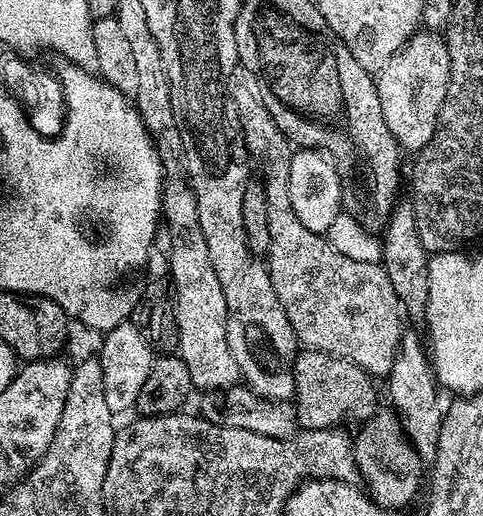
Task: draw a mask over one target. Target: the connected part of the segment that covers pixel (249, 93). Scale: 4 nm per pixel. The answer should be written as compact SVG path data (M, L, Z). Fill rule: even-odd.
M237 65L229 75L229 96L233 96L233 104L237 104L237 116L248 155L252 159L263 158L261 177L265 184L265 205L269 211L269 248L265 255L265 265L271 273L277 300L281 300L281 308L285 308L285 316L289 316L289 324L293 324L293 332L308 350L320 350L349 360L372 376L390 374L393 360L399 350L399 341L403 338L405 318L401 313L397 293L389 282L389 276L378 262L365 263L341 255L324 235L314 234L312 230L305 228L305 224L301 224L301 220L297 220L297 212L289 196L289 168L293 144L284 136L281 128L277 128L269 108L265 108L265 100L261 100L261 80L257 80L257 76L249 72L249 68Z

